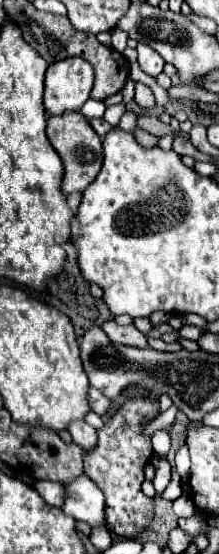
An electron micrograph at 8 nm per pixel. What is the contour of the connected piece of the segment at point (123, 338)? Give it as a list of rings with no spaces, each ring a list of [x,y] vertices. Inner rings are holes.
[[[113,320],[111,322],[103,322],[103,332],[109,336],[109,340],[113,340],[115,344],[123,344],[123,346],[135,346],[135,348],[147,348],[147,340],[145,336],[135,328],[135,326],[117,326]]]

